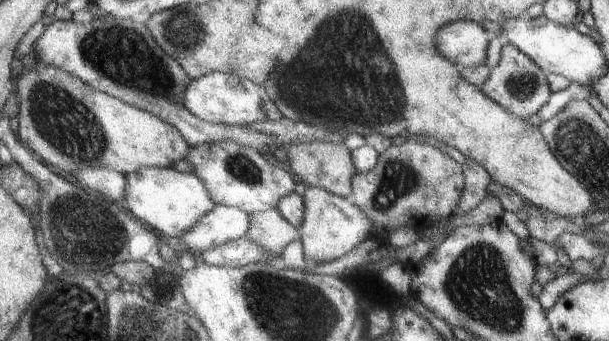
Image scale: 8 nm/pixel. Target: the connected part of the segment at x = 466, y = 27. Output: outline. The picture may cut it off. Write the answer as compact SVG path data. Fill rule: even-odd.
M450 22L442 26L434 36L434 46L440 56L454 62L458 68L484 66L492 34L478 22Z

